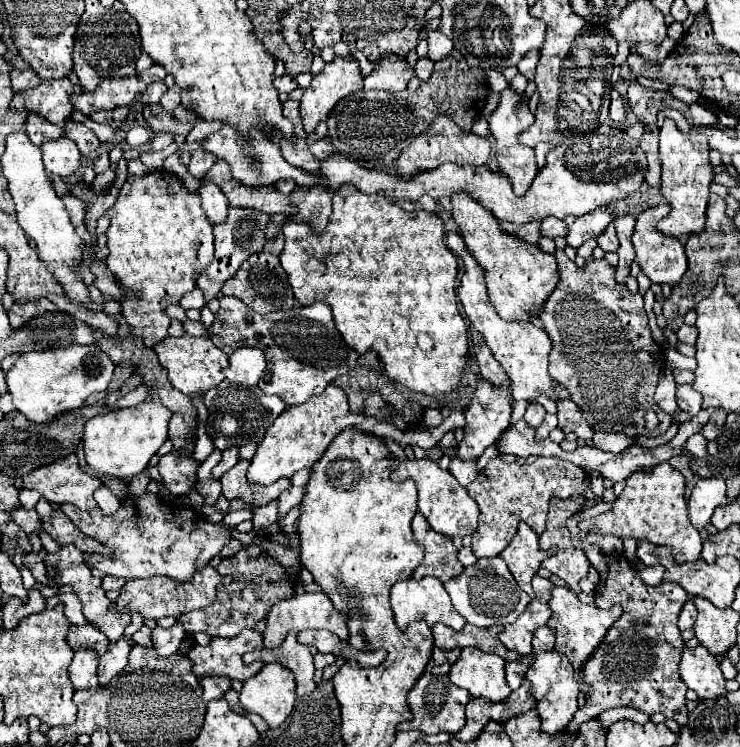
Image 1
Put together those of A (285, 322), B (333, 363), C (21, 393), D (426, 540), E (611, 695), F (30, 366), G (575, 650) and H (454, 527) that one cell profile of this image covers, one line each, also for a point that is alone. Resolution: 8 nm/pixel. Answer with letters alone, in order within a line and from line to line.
A B
C F
D
E
G
H

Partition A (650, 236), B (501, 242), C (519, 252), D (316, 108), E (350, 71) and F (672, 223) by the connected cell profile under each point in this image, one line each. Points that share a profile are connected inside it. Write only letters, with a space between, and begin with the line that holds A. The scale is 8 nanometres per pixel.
A
B C
D E
F

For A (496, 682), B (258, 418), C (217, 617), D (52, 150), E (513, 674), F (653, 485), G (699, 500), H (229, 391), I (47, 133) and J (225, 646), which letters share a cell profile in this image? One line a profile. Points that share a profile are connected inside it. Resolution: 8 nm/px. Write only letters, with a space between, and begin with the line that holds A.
A
B H
C
D
E
F
G
I
J

